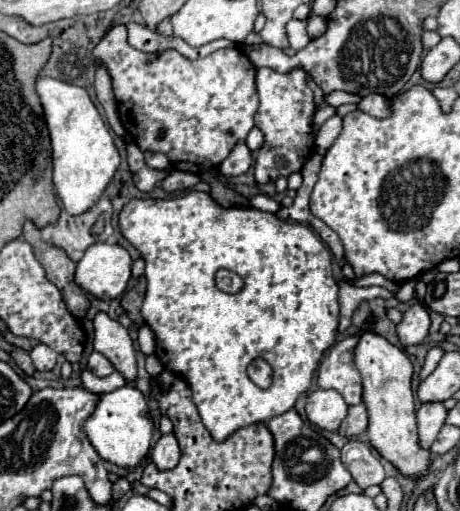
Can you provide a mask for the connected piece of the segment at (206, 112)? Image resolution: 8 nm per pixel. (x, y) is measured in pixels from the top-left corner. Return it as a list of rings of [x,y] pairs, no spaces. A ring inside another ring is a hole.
[[[114,26],[94,48],[94,58],[102,60],[110,72],[120,120],[126,132],[134,138],[142,152],[150,150],[166,154],[172,162],[172,168],[176,170],[202,176],[218,168],[234,144],[246,140],[248,132],[254,128],[254,114],[258,110],[258,92],[254,82],[256,68],[236,46],[216,50],[200,60],[184,58],[180,52],[140,54],[128,46],[126,28]]]

